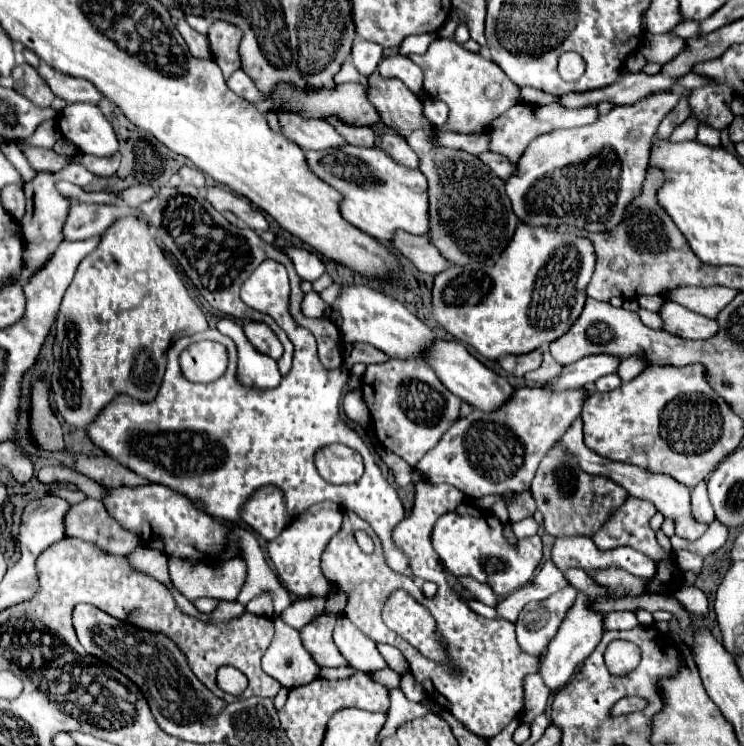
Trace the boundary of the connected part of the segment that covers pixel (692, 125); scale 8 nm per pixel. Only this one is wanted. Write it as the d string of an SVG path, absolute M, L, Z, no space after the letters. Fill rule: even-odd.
M691 117L687 119L683 125L679 125L673 135L669 137L669 141L693 141L697 135L697 119Z

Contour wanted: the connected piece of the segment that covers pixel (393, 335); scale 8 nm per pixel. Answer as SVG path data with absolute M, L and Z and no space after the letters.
M341 283L341 291L337 301L331 307L341 315L341 335L347 343L369 343L381 349L389 357L399 359L419 359L423 349L435 341L435 333L419 321L407 307L403 307L393 297L375 291L367 285L345 285Z

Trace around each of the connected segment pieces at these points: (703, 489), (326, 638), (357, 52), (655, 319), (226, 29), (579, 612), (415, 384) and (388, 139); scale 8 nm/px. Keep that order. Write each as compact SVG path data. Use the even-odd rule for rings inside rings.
M701 481L693 491L691 491L691 507L693 507L693 515L703 521L703 523L711 523L715 513L711 509L709 503L709 495L707 495L707 483Z
M329 613L315 617L301 629L303 647L313 655L313 659L321 667L347 667L349 661L339 653L339 649L331 639L333 627L335 627L335 617L331 617Z
M357 39L353 45L351 59L353 59L353 65L357 67L357 71L363 77L369 77L377 69L379 61L383 59L383 47L379 47L377 43L371 43L371 41Z
M639 309L637 315L641 317L641 321L643 321L647 327L663 329L663 321L659 321L659 315L657 315L657 313L651 313L651 311L645 311L645 309Z
M213 21L207 31L207 39L213 53L213 61L223 71L223 77L229 79L231 73L239 69L237 47L241 41L241 29L225 21Z
M577 593L577 599L575 599L573 607L567 611L567 615L565 615L559 631L549 641L545 657L541 659L541 671L539 671L539 675L543 677L545 685L551 691L561 689L573 677L577 665L583 659L587 659L589 653L597 647L597 643L601 641L601 635L603 635L603 617L605 615L601 615L597 611L591 611L591 599L585 593Z
M389 359L379 365L367 365L361 379L361 393L371 411L371 423L379 443L405 459L411 467L415 467L459 419L461 399L441 385L433 369L423 361Z
M385 133L385 135L381 137L381 149L385 149L387 153L391 153L391 157L393 157L397 163L401 163L401 165L405 165L405 167L409 167L409 169L417 169L417 155L409 149L409 145L405 143L403 137Z

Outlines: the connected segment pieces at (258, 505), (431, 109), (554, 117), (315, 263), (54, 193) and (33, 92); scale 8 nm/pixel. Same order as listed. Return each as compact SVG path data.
M265 485L263 489L257 489L241 509L241 519L251 525L263 539L271 541L275 539L287 525L287 509L285 509L285 497L279 487Z
M435 99L425 101L425 113L437 127L443 127L447 123L447 117L449 117L447 105L443 101L435 101Z
M551 103L545 107L537 107L537 105L515 105L511 107L507 113L503 113L499 119L495 119L491 123L491 151L505 155L511 163L517 163L519 157L523 155L523 151L527 149L527 145L543 135L549 133L553 129L563 129L563 127L583 127L583 125L591 125L595 123L599 117L595 107L583 107L583 109L565 109L559 103Z
M285 245L285 247L279 247L279 251L283 251L285 255L289 255L293 259L293 265L295 265L299 277L305 281L313 283L315 279L319 279L325 273L325 265L321 263L321 259L307 249Z
M41 173L35 175L33 181L25 183L25 197L27 197L27 211L19 221L19 235L23 237L23 269L19 275L15 275L13 283L17 285L25 285L55 253L55 249L59 247L59 243L65 239L63 237L63 225L67 219L67 209L71 207L69 199L65 199L59 191L57 191L57 181L61 181L63 177L59 175L51 175L51 173Z
M21 63L19 67L15 67L11 77L13 77L13 89L17 93L25 95L37 107L51 107L51 101L55 99L55 95L51 93L51 89L43 81L43 77L39 77L35 67Z

